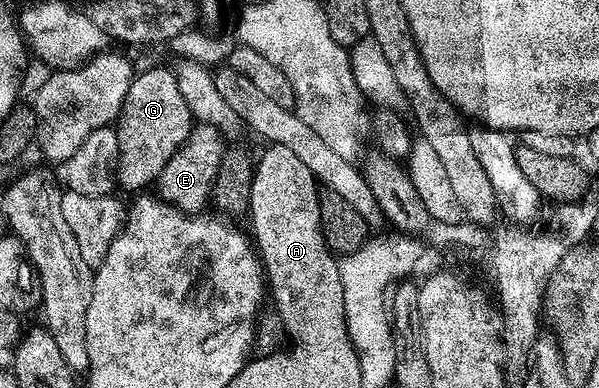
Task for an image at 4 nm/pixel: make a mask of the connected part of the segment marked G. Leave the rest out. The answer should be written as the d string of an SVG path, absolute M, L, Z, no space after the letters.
M165 67L138 70L131 81L131 89L127 89L127 97L115 124L121 154L116 182L132 193L148 188L145 187L148 183L149 186L156 184L159 173L163 173L163 165L167 165L187 141L194 126L193 113L179 89L176 70L169 68L168 71Z

